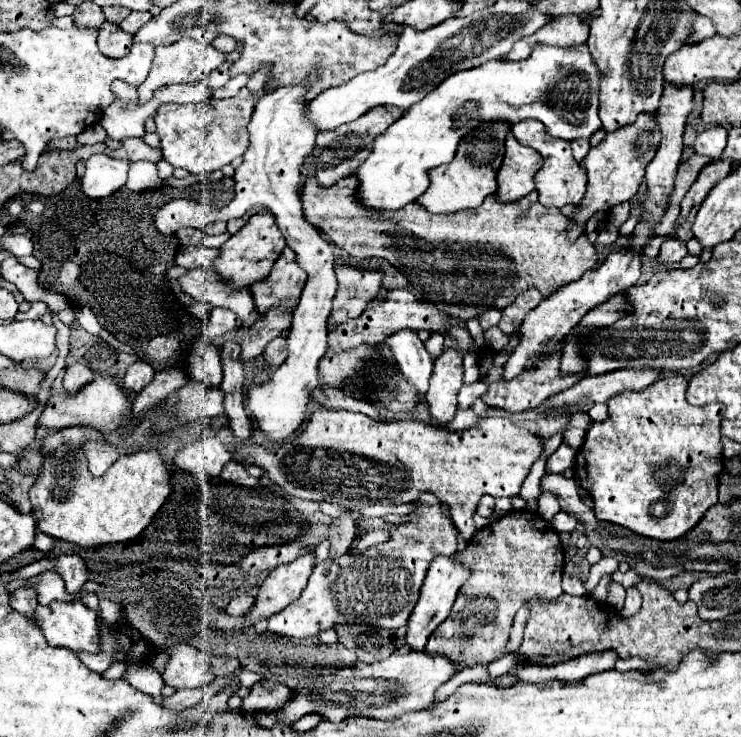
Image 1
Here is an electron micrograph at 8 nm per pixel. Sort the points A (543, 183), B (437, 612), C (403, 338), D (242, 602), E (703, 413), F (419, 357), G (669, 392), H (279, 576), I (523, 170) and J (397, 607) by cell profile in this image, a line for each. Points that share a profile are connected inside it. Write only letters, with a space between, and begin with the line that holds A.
A
B
C F
D
E G
H
I
J

